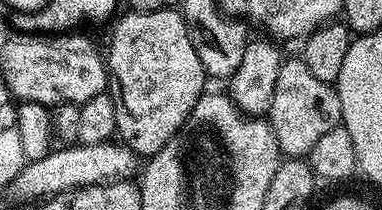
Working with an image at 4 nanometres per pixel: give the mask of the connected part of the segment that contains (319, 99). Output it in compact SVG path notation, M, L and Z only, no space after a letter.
M300 56L286 57L275 79L275 96L271 96L271 108L267 115L269 127L275 132L282 155L297 160L307 156L315 143L331 128L342 125L341 101L336 85L318 80Z

